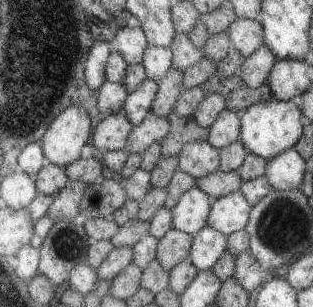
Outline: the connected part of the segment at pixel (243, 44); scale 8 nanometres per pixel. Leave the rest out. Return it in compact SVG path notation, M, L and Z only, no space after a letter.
M235 18L226 29L231 48L247 57L263 44L262 27L257 19Z

